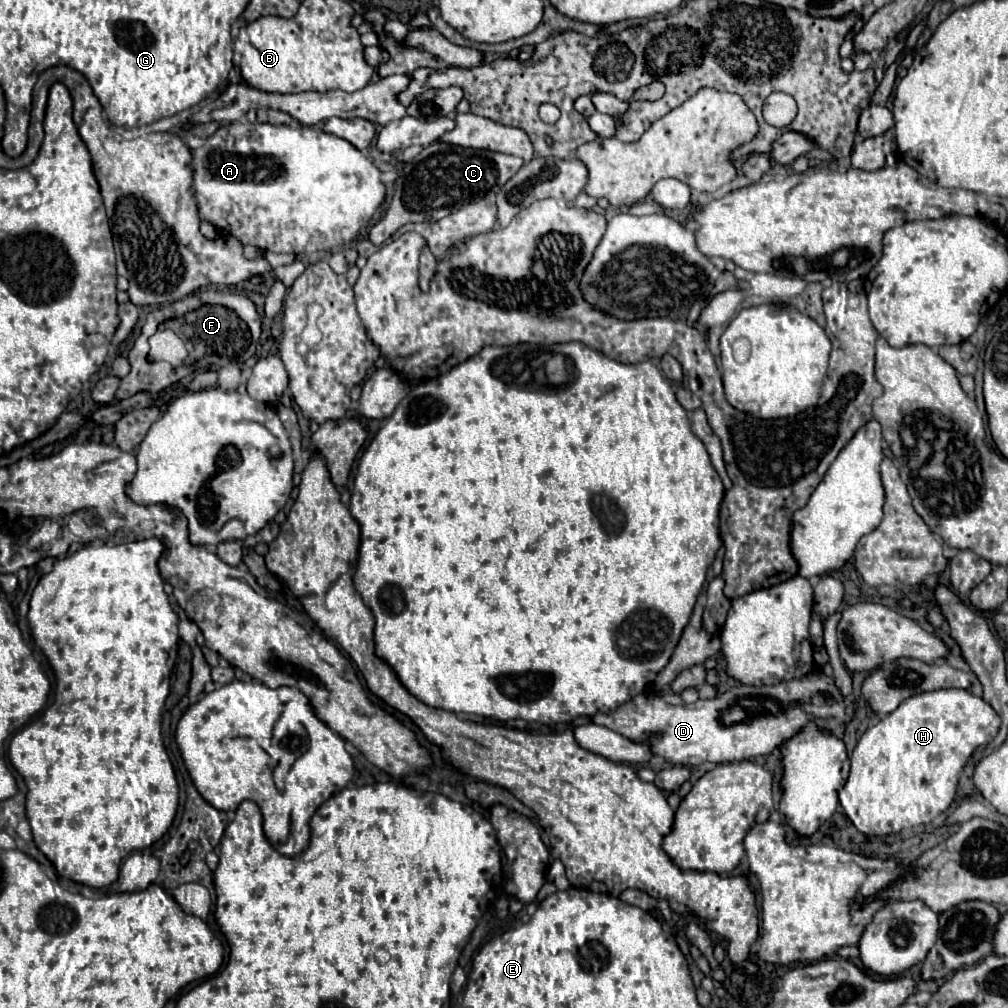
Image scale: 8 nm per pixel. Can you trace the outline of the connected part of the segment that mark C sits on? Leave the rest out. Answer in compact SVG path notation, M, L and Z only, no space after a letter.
M434 142L426 146L412 162L404 166L394 188L394 196L388 204L384 218L380 218L368 232L368 240L374 246L382 246L400 226L412 222L436 222L460 206L474 202L482 196L496 196L496 192L520 170L524 164L518 156L508 156L490 150L472 150Z

